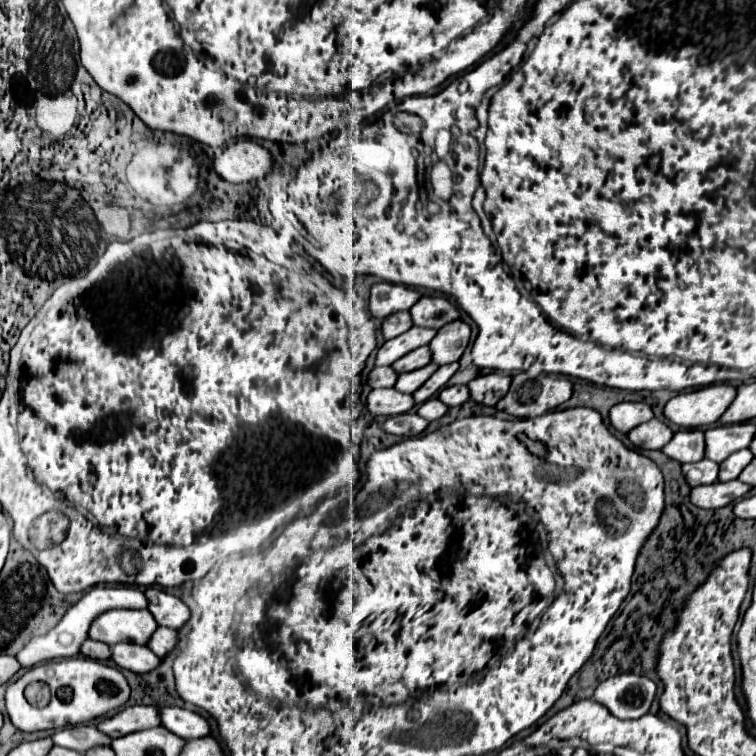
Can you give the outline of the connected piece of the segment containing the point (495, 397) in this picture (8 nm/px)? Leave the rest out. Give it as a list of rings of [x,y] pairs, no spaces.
[[[490,372],[484,376],[474,378],[468,388],[470,388],[470,398],[478,404],[484,406],[496,406],[496,402],[506,396],[508,388],[510,388],[510,374],[504,372]]]

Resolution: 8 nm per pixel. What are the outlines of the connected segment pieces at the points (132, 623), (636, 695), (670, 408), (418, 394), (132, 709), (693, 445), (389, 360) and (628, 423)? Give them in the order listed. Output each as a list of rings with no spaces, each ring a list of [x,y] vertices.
[[[108,610],[102,612],[90,626],[88,636],[108,646],[118,642],[146,644],[152,632],[158,628],[154,616],[148,610]]]
[[[618,674],[598,684],[594,700],[608,708],[608,712],[620,720],[640,718],[650,710],[656,696],[656,684],[646,676]]]
[[[712,384],[682,392],[666,402],[664,416],[682,428],[704,428],[724,414],[734,396],[736,388],[730,384]]]
[[[458,362],[440,366],[440,368],[426,380],[426,384],[422,384],[422,388],[418,388],[418,390],[412,394],[414,400],[416,400],[416,404],[426,402],[426,400],[432,398],[436,392],[440,392],[440,390],[446,386],[446,382],[450,380],[450,376],[452,376],[456,370],[458,370]]]
[[[128,706],[116,712],[114,716],[102,720],[100,724],[96,724],[96,728],[110,738],[118,738],[136,730],[152,728],[152,726],[160,726],[156,706]]]
[[[680,430],[662,448],[662,452],[680,464],[698,462],[704,458],[704,432],[702,430]]]
[[[412,326],[402,336],[384,342],[384,346],[376,354],[376,366],[392,366],[404,354],[408,354],[408,352],[420,348],[420,346],[426,346],[432,338],[434,338],[434,330],[432,328]]]
[[[622,402],[622,404],[616,404],[612,406],[610,410],[610,424],[626,434],[630,432],[632,428],[636,428],[638,424],[650,420],[654,414],[652,414],[652,408],[644,402]]]

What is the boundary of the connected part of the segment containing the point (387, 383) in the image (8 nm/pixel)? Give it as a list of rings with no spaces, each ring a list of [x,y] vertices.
[[[374,368],[368,376],[368,384],[372,388],[392,388],[396,384],[398,374],[392,368]]]

